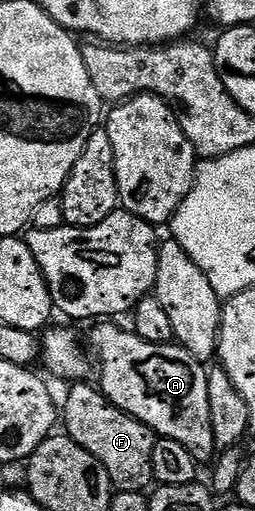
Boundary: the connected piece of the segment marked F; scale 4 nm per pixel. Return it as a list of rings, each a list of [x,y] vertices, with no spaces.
[[[77,380],[70,385],[73,387],[65,398],[65,406],[63,402],[64,433],[73,438],[75,444],[91,452],[91,456],[95,456],[103,468],[107,468],[107,476],[118,491],[126,490],[136,494],[148,491],[155,482],[153,449],[158,435],[132,414],[124,414],[120,408],[111,405],[96,385],[88,386],[89,384],[88,381]]]

